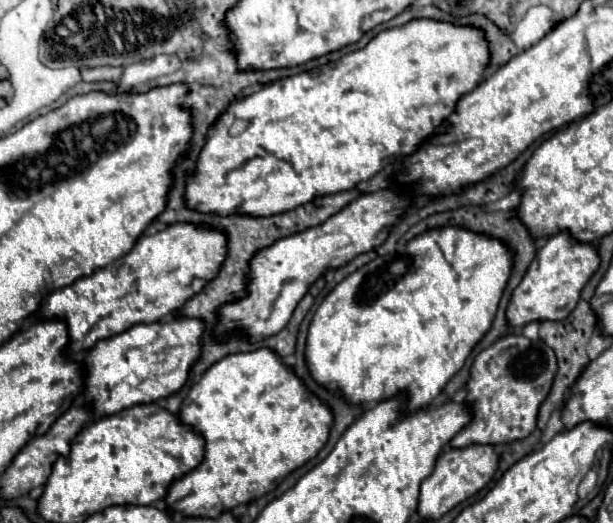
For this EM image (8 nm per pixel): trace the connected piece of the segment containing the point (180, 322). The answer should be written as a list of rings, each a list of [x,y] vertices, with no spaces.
[[[173,317],[165,323],[139,323],[97,343],[85,359],[87,403],[97,403],[93,415],[113,415],[127,407],[153,403],[177,393],[187,383],[189,369],[201,357],[203,331],[203,319]]]

